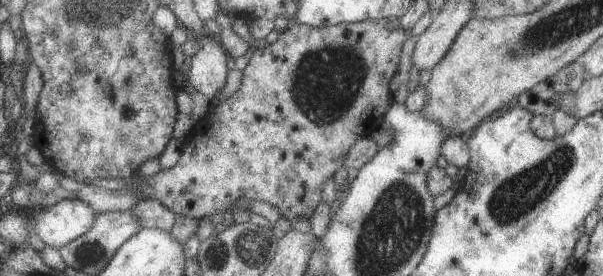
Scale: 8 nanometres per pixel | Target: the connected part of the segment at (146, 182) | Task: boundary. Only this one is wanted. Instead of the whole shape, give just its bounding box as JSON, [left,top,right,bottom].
[132,18,407,220]

